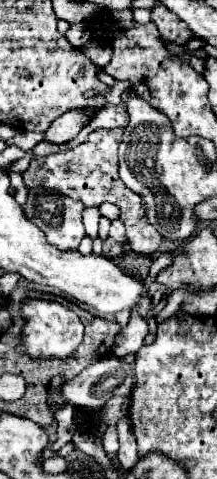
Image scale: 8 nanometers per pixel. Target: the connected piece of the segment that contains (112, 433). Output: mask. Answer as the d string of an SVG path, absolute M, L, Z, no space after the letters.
M107 427L105 435L103 435L103 447L107 451L107 455L115 455L119 449L119 441L117 441L117 429L115 427Z

